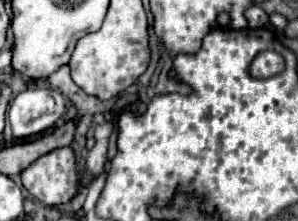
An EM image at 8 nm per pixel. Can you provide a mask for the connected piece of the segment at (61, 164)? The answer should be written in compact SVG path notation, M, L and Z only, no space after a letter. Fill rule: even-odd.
M72 148L52 150L20 176L24 188L44 204L68 204L78 190L78 170Z

